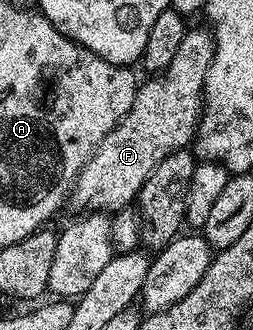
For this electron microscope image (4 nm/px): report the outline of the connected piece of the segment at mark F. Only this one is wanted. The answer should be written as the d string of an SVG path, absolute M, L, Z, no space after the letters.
M188 30L167 70L148 78L151 80L136 90L129 113L125 113L123 120L101 141L75 178L69 200L69 207L75 213L114 213L132 206L149 173L153 173L169 153L192 146L195 132L199 130L199 117L203 114L203 86L214 52L215 38L210 30Z

